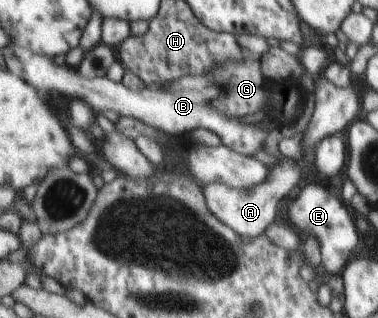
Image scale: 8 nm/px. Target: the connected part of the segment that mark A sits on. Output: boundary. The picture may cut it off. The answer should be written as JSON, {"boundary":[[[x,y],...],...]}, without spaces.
{"boundary":[[[292,160],[297,164],[301,171],[292,166],[290,161],[278,162],[271,167],[271,178],[267,182],[263,182],[260,186],[255,186],[247,189],[230,188],[223,184],[208,183],[202,184],[205,203],[212,215],[228,225],[232,232],[242,236],[243,238],[258,238],[263,236],[266,228],[273,225],[274,217],[278,217],[278,201],[288,194],[289,185],[286,182],[292,182],[292,179],[298,179],[302,171],[307,168],[301,167],[301,160]]]}

